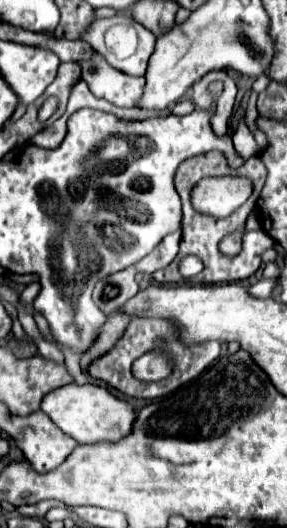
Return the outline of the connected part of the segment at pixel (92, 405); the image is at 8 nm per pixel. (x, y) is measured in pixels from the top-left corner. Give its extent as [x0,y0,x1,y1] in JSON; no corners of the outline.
[41,384,135,444]

